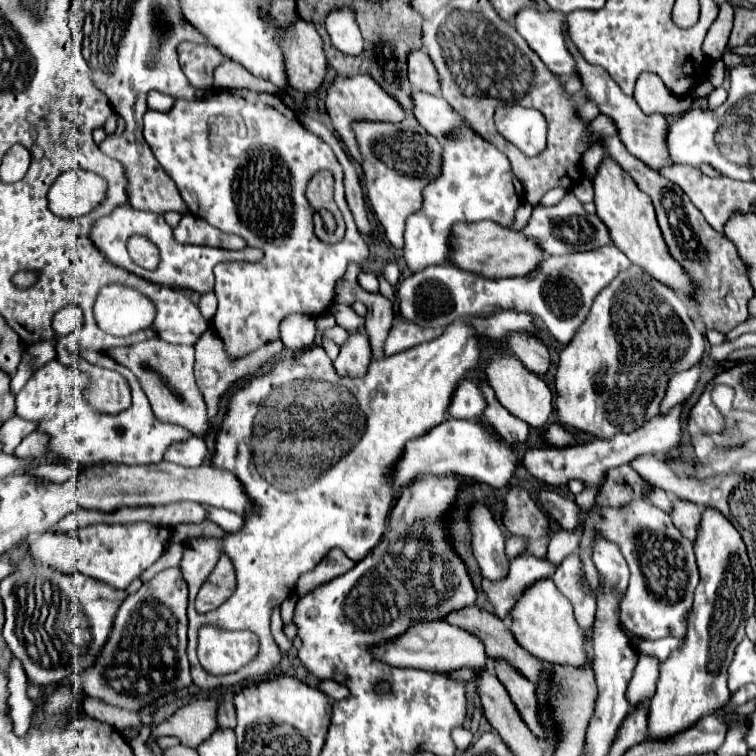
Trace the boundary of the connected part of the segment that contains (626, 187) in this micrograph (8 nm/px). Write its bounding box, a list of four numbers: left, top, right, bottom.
[592,156,692,292]

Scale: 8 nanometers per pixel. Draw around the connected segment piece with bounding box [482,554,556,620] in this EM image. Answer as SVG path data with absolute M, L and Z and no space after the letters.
M516 556L510 562L510 572L506 578L502 578L498 584L494 584L492 580L482 578L482 590L488 598L488 602L494 608L494 616L498 616L500 620L504 620L510 612L510 608L514 606L516 598L536 580L542 578L550 578L554 574L554 566L544 558L538 560L534 556Z

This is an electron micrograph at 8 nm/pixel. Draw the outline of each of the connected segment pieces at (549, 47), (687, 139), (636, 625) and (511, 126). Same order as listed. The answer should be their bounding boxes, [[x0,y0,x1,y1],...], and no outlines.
[[512,8,574,82],[666,108,744,180],[538,490,698,640],[496,104,546,154]]

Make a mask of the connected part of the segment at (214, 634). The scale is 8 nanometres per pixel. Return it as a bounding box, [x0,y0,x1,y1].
[198,626,258,674]

